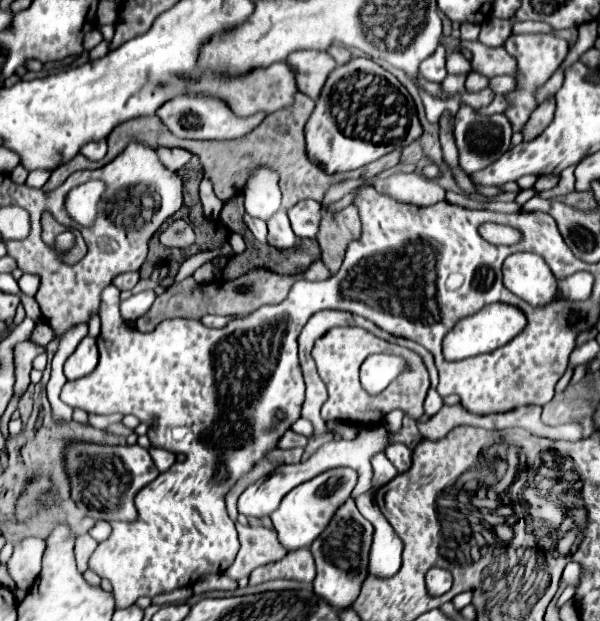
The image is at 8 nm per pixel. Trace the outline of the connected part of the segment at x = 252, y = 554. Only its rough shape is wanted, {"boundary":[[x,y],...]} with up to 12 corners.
{"boundary":[[238,528],[240,550],[226,570],[232,580],[280,560],[288,550],[276,530]]}

